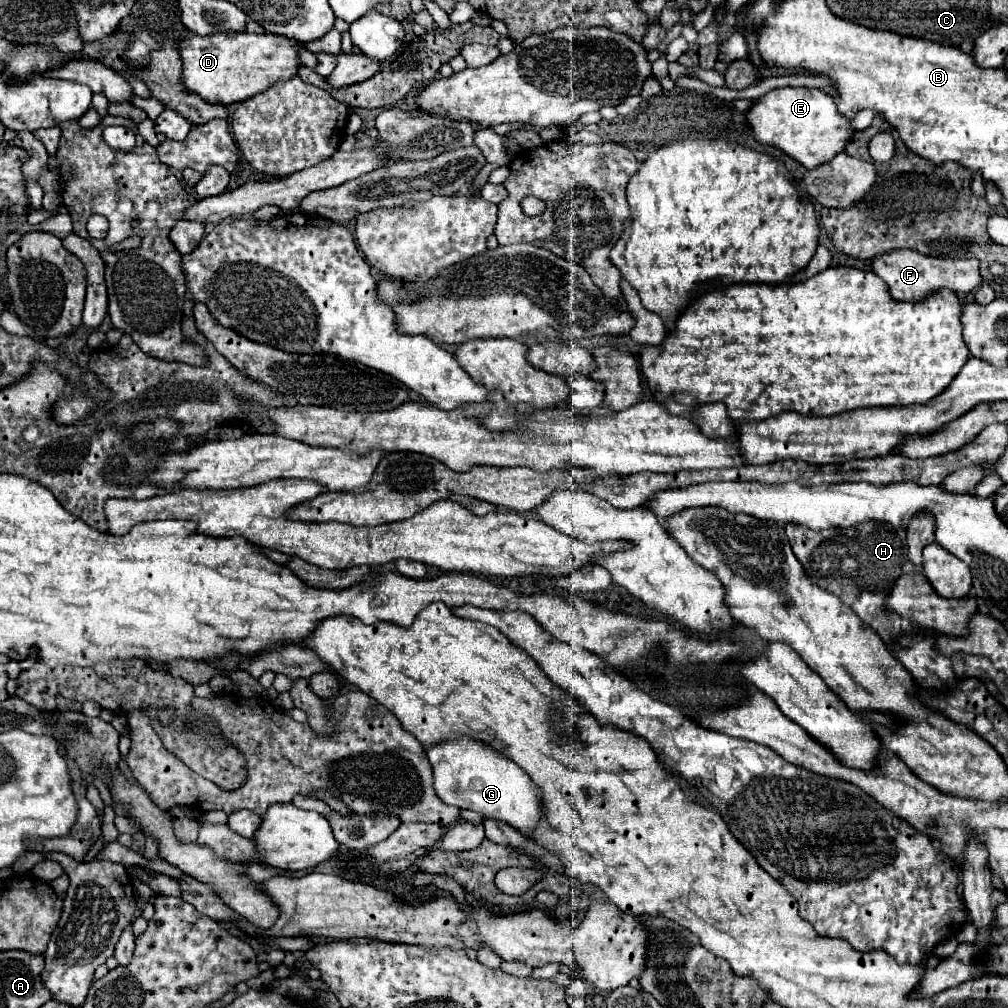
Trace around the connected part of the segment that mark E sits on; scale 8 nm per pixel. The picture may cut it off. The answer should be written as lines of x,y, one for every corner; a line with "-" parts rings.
779,88
761,96
747,114
747,122
755,138
763,146
775,146
787,156
801,162
807,170
829,162
845,150
853,140
855,130
847,116
837,112
833,96
817,88

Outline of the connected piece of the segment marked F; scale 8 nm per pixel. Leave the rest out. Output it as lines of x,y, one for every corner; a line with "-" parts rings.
893,250
873,260
873,272
889,284
889,292
895,300
925,300
939,290
951,290
957,294
975,292
981,284
979,260
975,258
931,258
915,250

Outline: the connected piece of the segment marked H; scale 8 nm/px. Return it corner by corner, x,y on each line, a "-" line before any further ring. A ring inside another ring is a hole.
785,524
785,534
807,576
819,588
833,592
851,608
863,592
873,594
873,604
883,606
903,564
909,560
905,528
893,528
891,524
855,524
853,528
825,528
821,532
813,532
801,524
-
847,562
855,562
855,566

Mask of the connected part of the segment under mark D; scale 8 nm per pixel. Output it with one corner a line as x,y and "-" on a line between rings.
211,34
187,36
179,44
183,84
211,104
235,104
261,94
277,80
291,80
301,66
299,42
275,34

